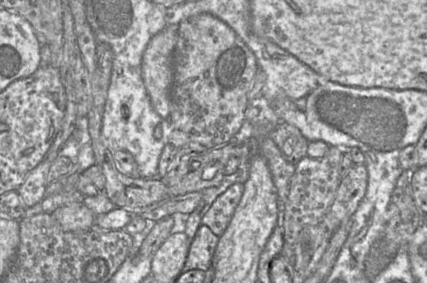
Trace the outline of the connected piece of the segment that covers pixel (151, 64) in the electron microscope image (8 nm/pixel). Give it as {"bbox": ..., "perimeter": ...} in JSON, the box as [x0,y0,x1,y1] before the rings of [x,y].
{"bbox":[141,25,178,118],"perimeter":[[[178,25],[166,26],[149,41],[143,56],[141,75],[155,112],[169,118],[173,84],[173,53],[178,39]]]}

